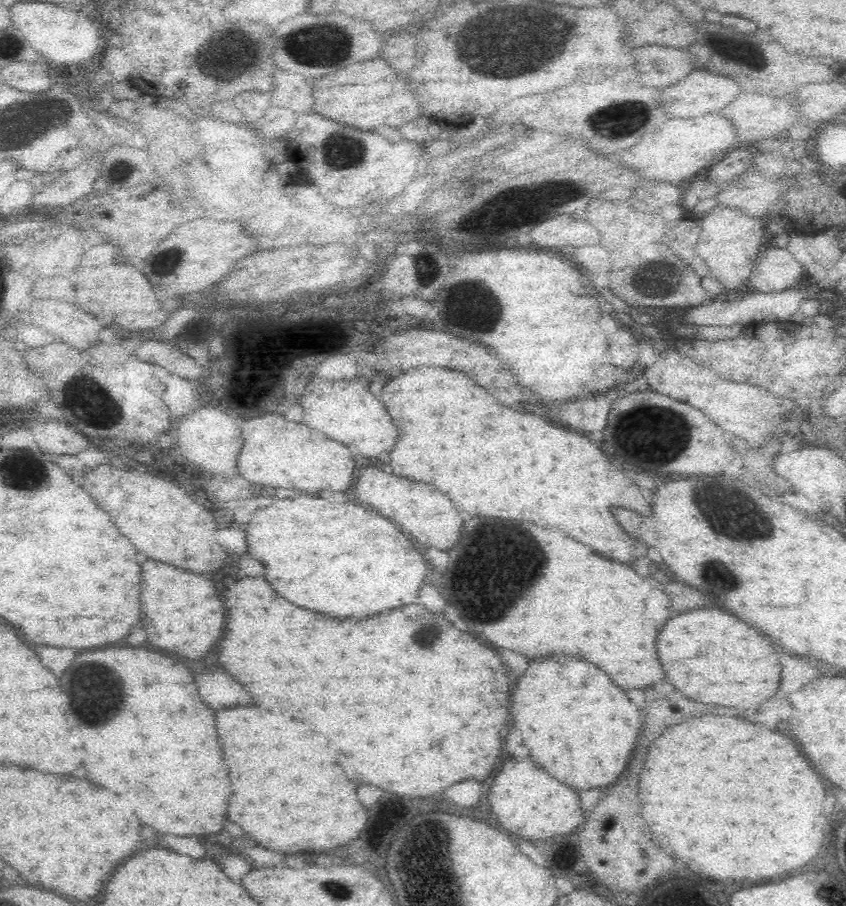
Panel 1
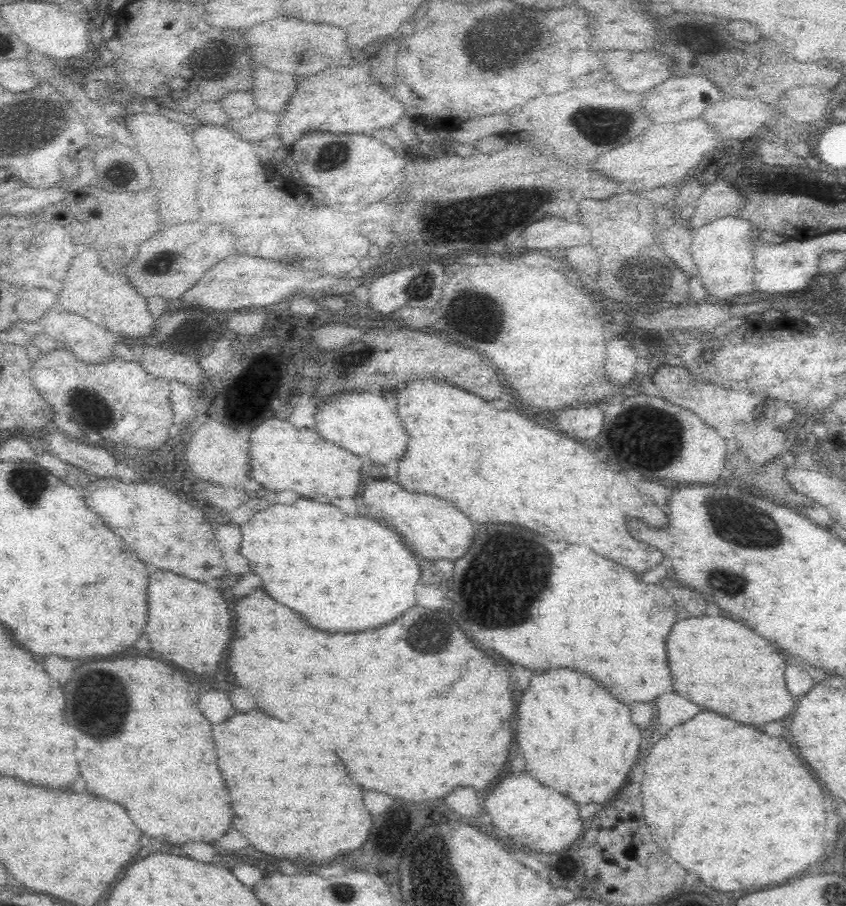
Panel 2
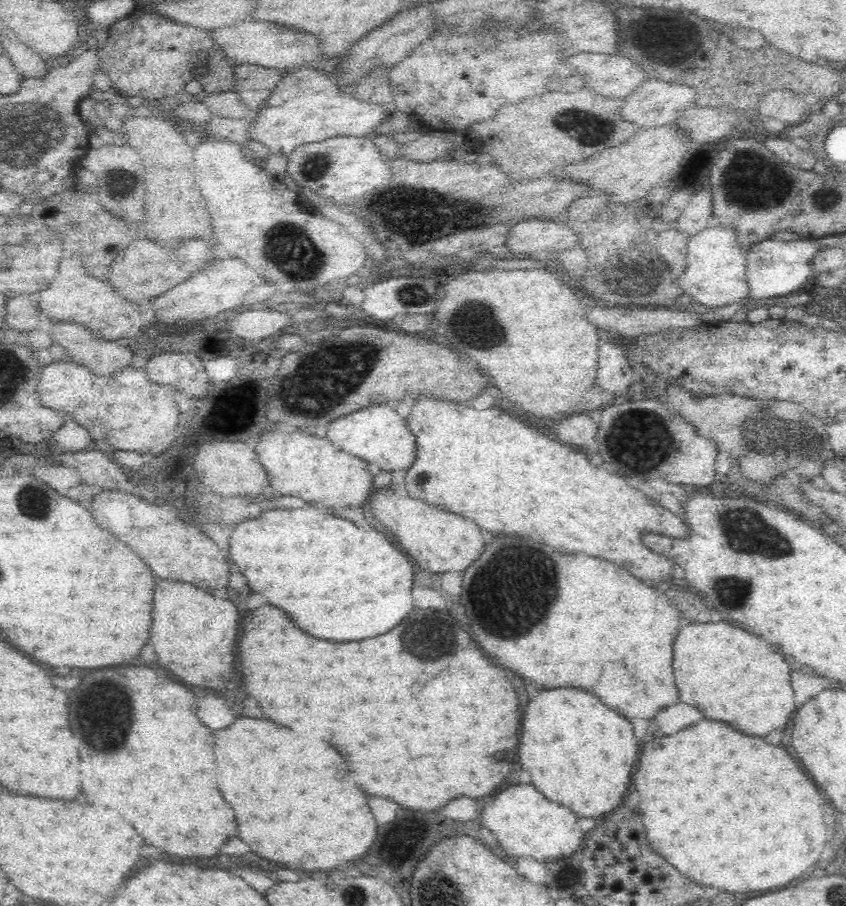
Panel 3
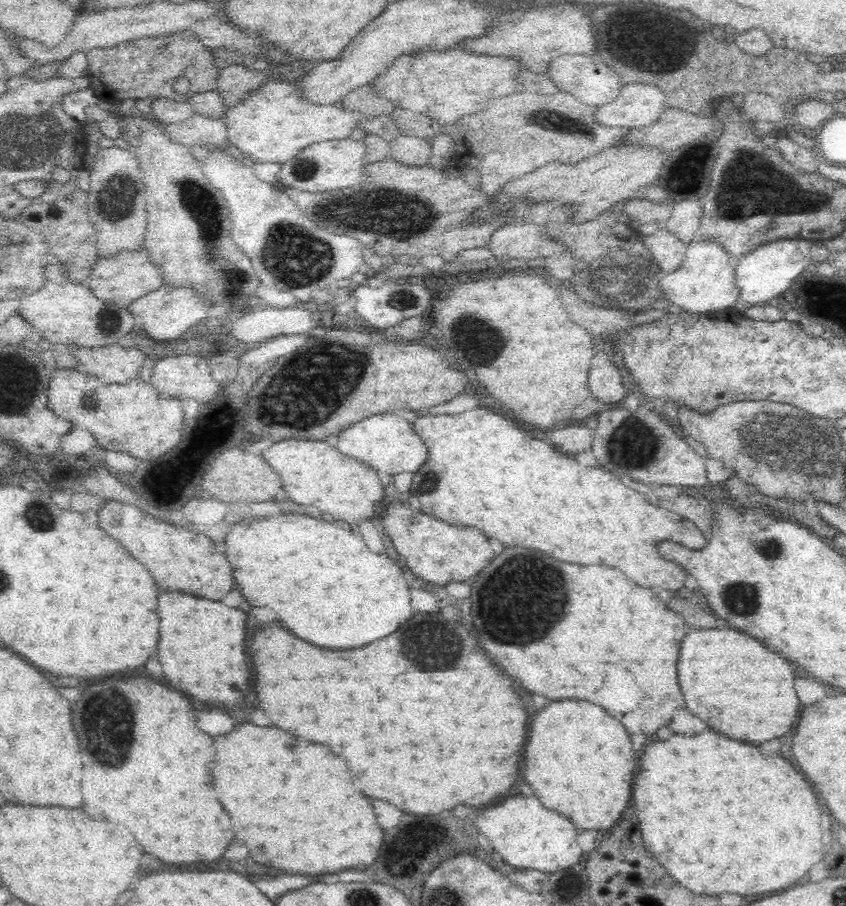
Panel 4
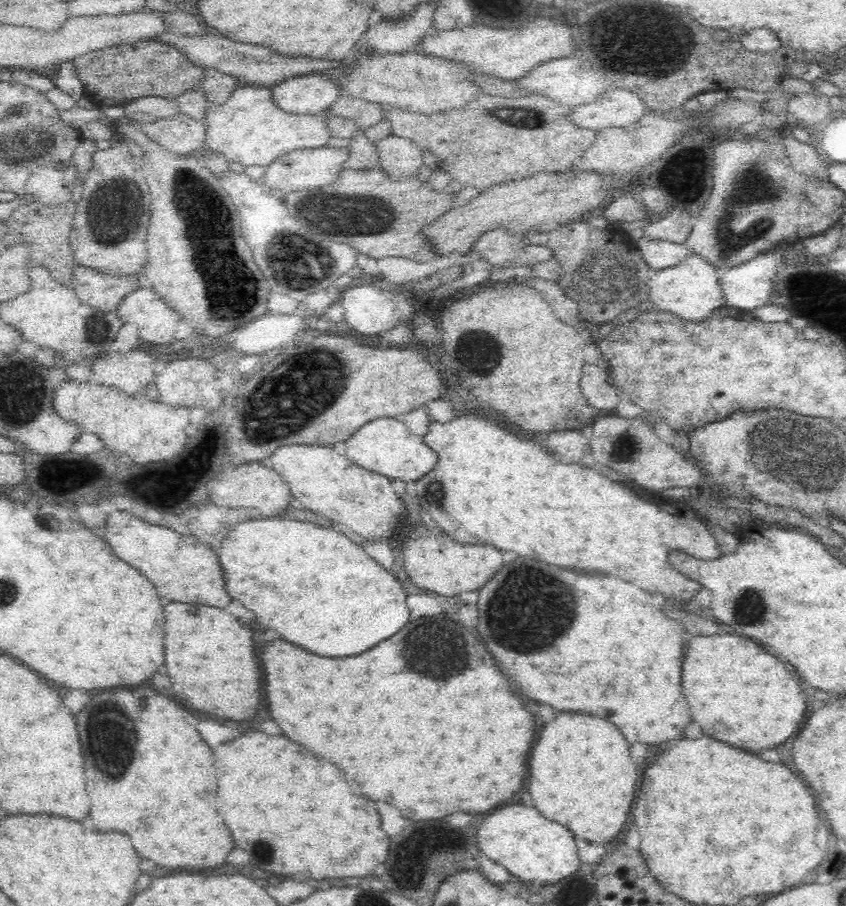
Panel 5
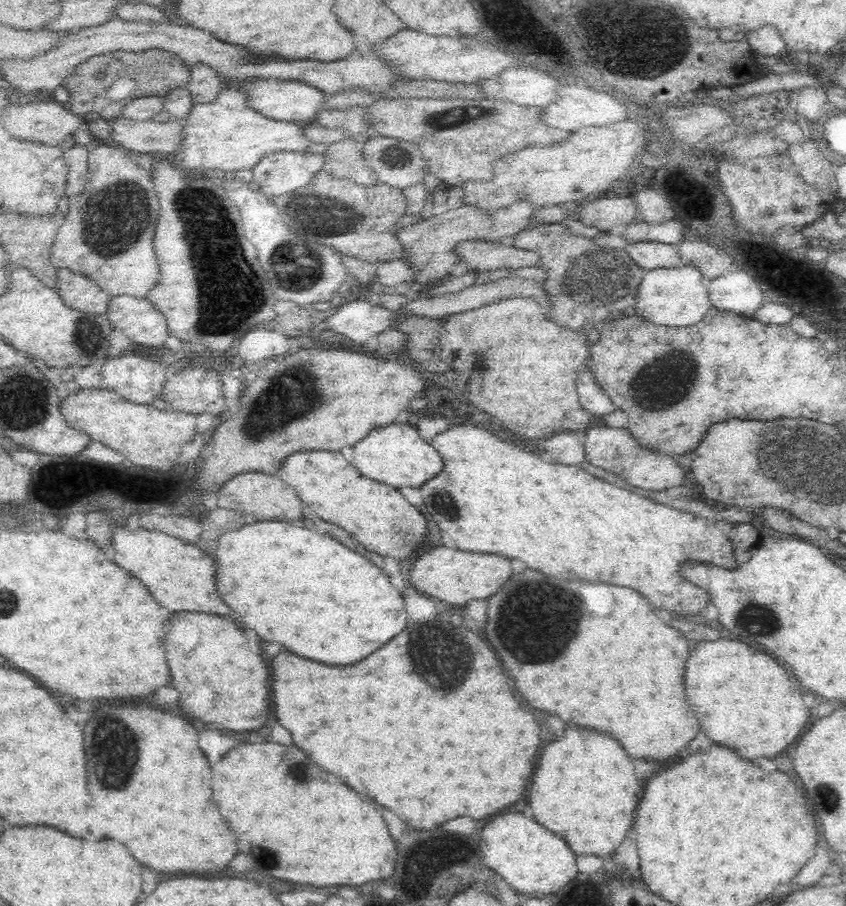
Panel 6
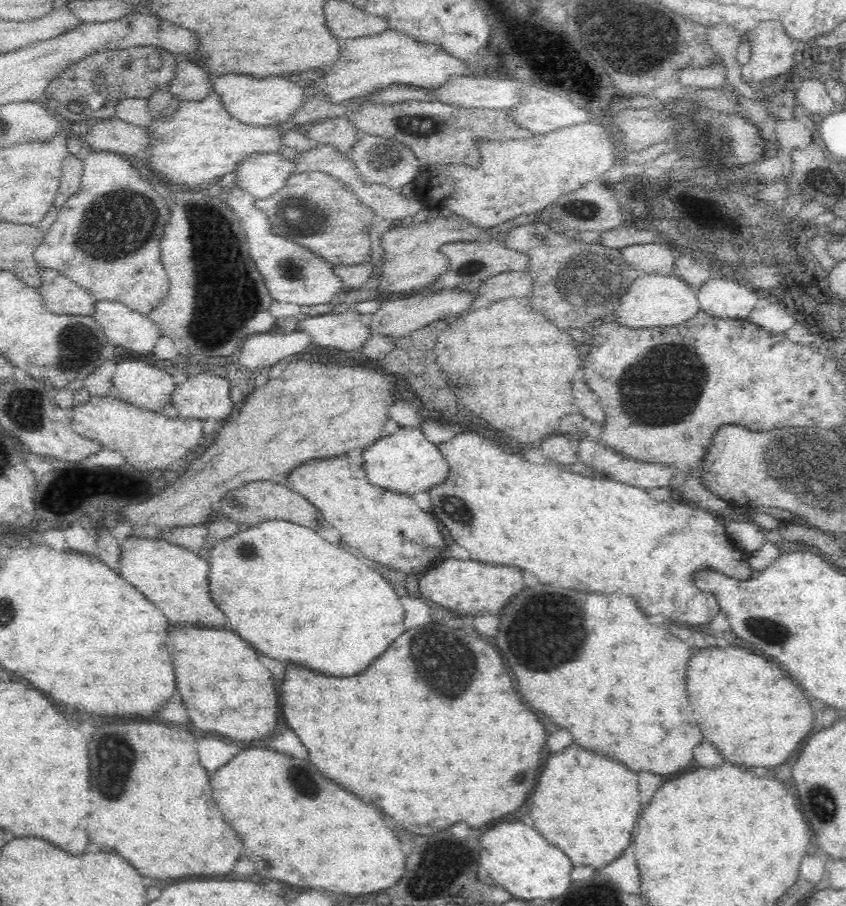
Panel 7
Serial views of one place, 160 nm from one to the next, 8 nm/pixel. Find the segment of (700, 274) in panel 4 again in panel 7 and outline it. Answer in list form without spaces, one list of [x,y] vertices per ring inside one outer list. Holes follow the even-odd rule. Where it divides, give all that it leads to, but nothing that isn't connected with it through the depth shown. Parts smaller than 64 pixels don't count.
[[[639,273],[620,298],[614,310],[616,321],[629,328],[653,328],[657,326],[678,326],[694,318],[700,311],[698,295],[684,279],[676,274]]]

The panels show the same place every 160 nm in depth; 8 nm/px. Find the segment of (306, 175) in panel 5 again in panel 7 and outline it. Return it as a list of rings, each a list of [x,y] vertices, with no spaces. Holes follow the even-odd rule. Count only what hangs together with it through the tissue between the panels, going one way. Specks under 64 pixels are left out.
[[[278,151],[252,153],[238,163],[234,186],[242,187],[257,200],[271,198],[282,191],[296,168],[296,161],[285,158]]]

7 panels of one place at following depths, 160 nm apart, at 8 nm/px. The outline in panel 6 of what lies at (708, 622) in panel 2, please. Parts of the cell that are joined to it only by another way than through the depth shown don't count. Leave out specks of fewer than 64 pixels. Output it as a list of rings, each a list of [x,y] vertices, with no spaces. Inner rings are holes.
[[[738,639],[703,640],[692,648],[686,662],[686,696],[694,706],[696,718],[700,720],[700,728],[706,736],[722,746],[734,748],[746,760],[776,756],[802,734],[802,726],[806,728],[810,718],[810,710],[802,702],[800,688],[788,678],[786,670],[768,654],[758,652],[744,642],[738,642]]]

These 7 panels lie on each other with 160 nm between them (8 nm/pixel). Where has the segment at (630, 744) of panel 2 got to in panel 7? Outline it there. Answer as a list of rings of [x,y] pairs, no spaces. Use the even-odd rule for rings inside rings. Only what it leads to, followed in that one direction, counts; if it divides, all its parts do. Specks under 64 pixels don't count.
[[[570,744],[546,760],[532,794],[530,814],[536,830],[564,850],[574,867],[590,865],[600,872],[630,846],[640,808],[638,776],[632,770],[610,755]]]

